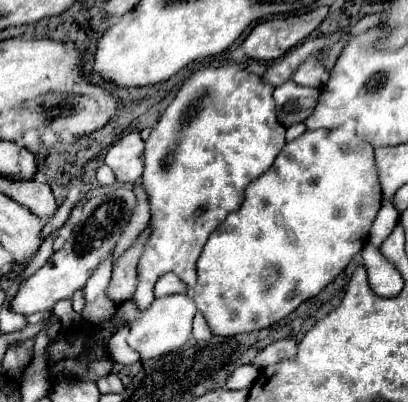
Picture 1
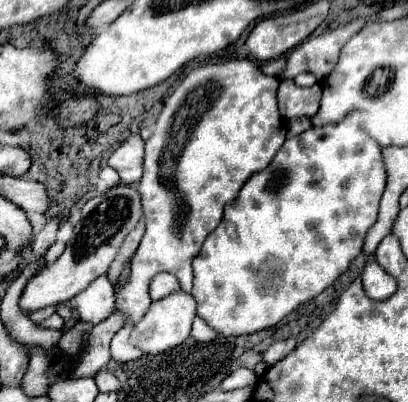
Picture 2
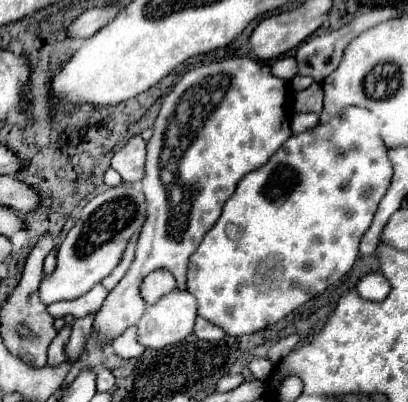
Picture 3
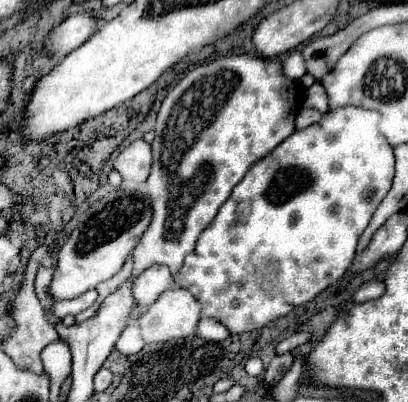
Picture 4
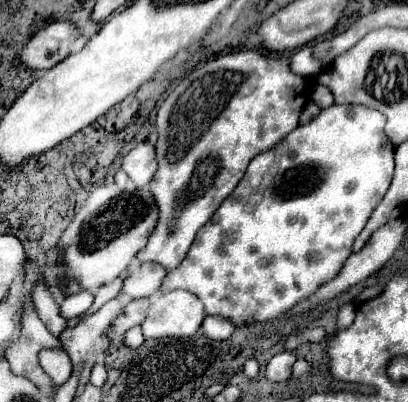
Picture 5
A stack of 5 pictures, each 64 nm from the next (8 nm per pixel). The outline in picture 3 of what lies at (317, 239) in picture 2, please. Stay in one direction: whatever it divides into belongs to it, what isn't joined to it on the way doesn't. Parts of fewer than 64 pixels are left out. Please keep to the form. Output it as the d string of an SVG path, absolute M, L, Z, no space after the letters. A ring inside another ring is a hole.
M346 108L344 112L340 112L340 116L334 116L328 124L318 124L316 128L310 128L310 130L306 130L302 134L296 134L296 136L290 136L284 142L284 146L280 146L278 152L268 160L268 164L264 164L262 168L250 172L248 176L244 176L240 180L236 192L224 204L220 220L204 236L198 250L190 256L188 292L192 292L192 296L198 300L198 316L206 318L214 326L220 326L228 336L252 334L252 332L258 332L258 330L266 328L268 324L276 324L278 320L286 318L292 310L296 310L298 306L306 304L312 298L316 298L318 294L322 294L330 284L340 280L352 268L354 260L358 258L358 244L360 244L364 232L370 228L372 218L374 218L376 208L378 208L378 202L386 194L386 190L390 186L390 178L392 178L392 166L390 166L390 160L386 156L388 148L384 146L380 136L372 132L368 120L370 120L368 110L364 110L364 108Z

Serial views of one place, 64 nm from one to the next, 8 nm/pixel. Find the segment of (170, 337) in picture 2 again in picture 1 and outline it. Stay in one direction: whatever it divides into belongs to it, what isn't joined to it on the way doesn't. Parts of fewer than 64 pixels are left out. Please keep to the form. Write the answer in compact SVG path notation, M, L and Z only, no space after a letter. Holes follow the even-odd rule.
M170 294L164 298L154 298L154 302L146 310L142 310L136 322L130 326L128 344L140 354L142 360L178 350L190 338L194 314L196 314L196 304L188 294Z

